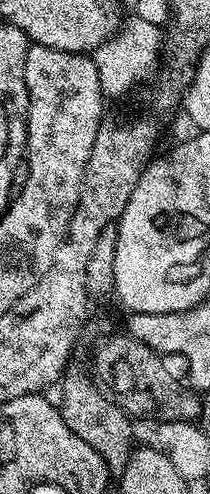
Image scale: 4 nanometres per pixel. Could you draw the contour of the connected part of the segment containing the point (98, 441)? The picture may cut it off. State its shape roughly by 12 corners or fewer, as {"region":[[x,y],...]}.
{"region":[[64,372],[61,412],[112,474],[133,421],[88,374]]}

